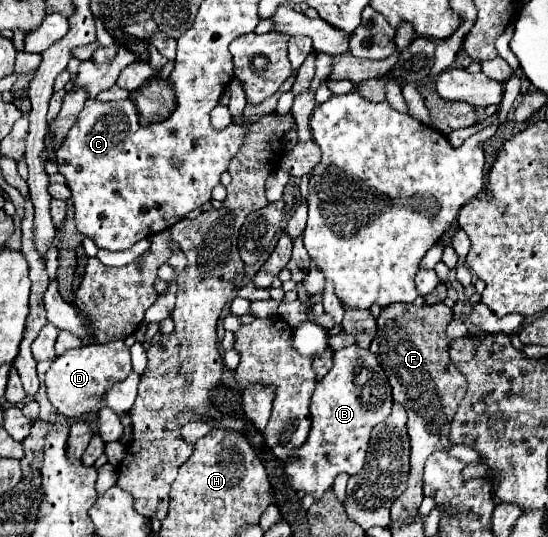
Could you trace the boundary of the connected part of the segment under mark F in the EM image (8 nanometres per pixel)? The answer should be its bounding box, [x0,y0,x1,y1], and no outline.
[369,303,467,519]

